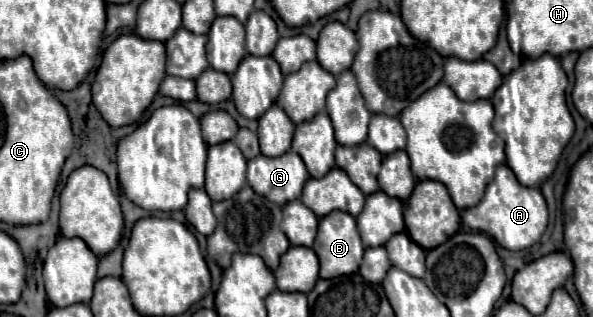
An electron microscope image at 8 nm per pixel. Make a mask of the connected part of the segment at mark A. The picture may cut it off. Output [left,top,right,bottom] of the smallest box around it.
[461,165,547,251]

